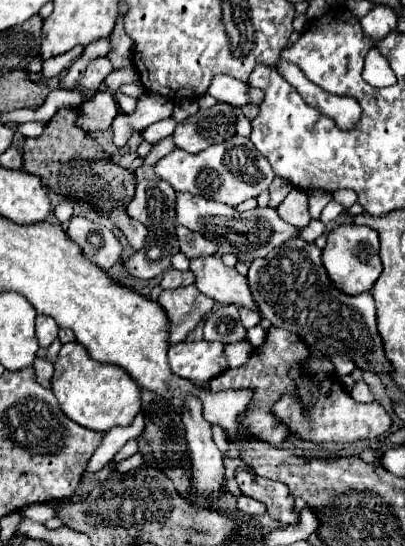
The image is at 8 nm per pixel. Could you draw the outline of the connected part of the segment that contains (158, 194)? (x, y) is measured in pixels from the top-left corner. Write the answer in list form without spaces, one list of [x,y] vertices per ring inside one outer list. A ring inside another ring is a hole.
[[[143,179],[137,185],[135,197],[127,207],[129,215],[133,219],[139,219],[147,227],[147,241],[143,249],[139,249],[133,257],[125,261],[125,269],[139,279],[151,279],[161,273],[165,273],[171,267],[173,255],[179,253],[179,241],[177,241],[177,215],[175,215],[175,191],[169,183],[161,179]]]

